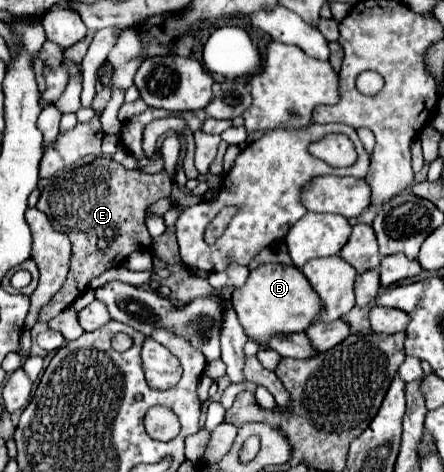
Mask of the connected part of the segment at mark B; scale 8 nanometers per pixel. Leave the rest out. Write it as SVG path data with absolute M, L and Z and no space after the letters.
M263 264L253 270L245 286L233 292L233 306L249 340L257 342L259 346L265 346L275 334L305 332L323 310L323 302L303 272L295 266L281 264Z

